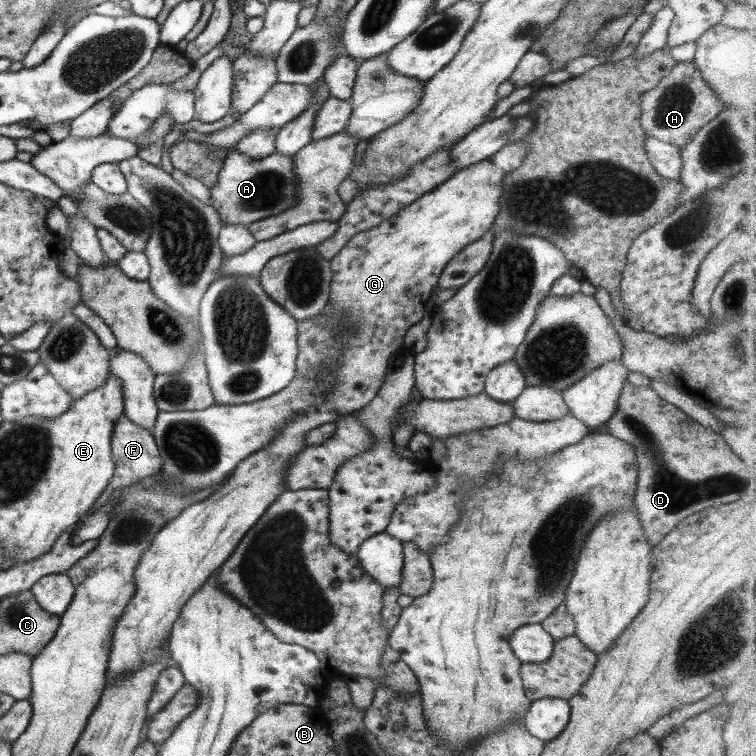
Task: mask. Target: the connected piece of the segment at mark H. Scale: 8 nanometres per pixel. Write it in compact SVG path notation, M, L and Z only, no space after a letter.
M685 61L675 62L673 68L652 89L642 94L639 108L639 125L647 137L681 149L699 128L713 120L725 106L703 80L697 65L693 61Z

